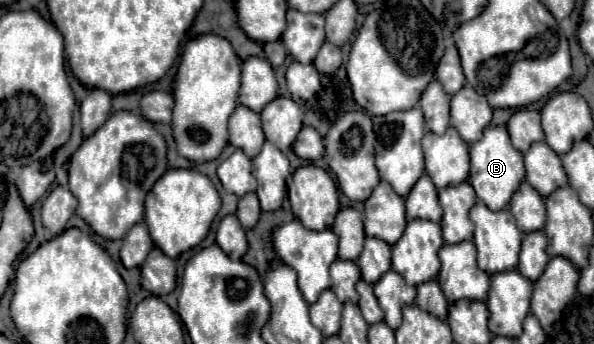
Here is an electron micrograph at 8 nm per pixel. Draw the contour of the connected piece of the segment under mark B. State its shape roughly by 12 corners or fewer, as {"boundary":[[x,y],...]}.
{"boundary":[[506,127],[470,145],[468,183],[488,209],[504,209],[524,179]]}

